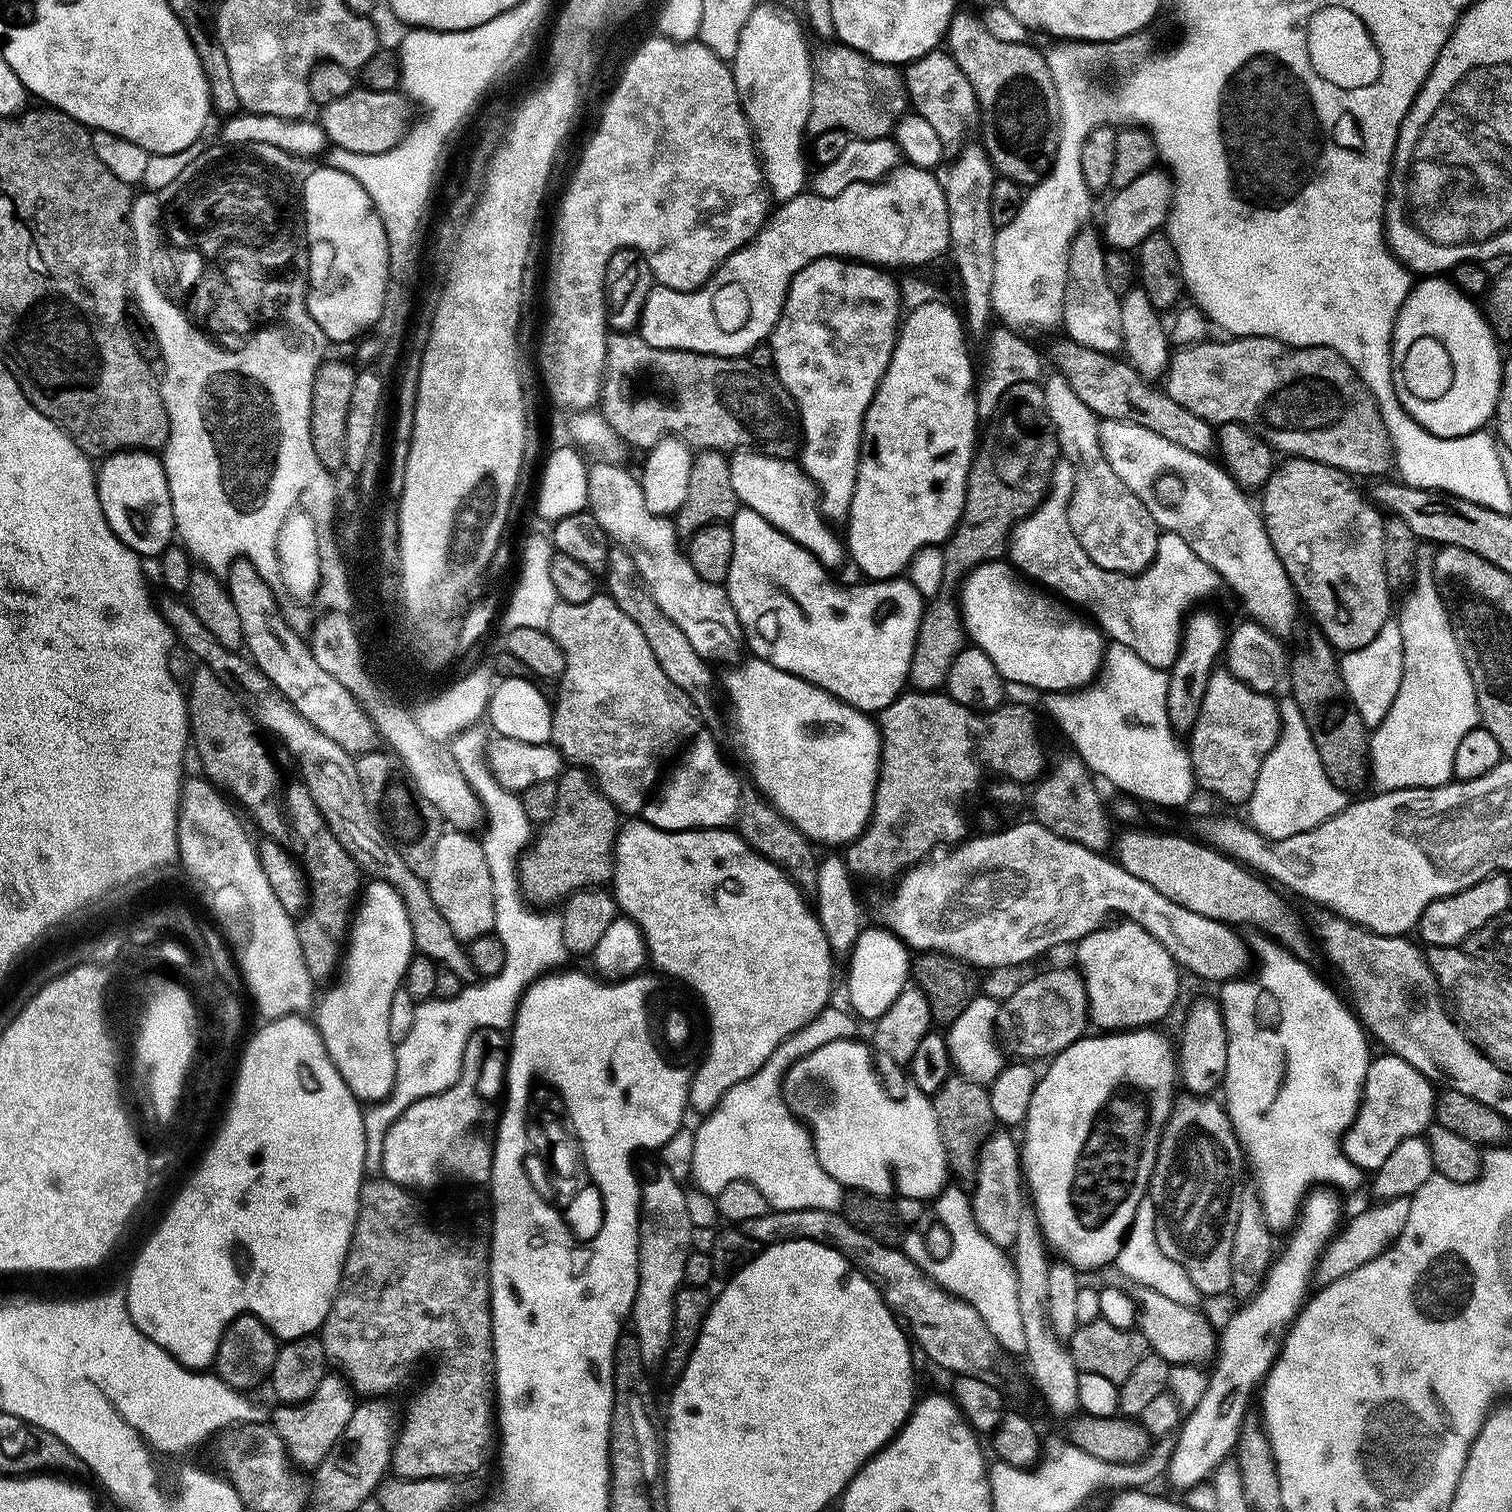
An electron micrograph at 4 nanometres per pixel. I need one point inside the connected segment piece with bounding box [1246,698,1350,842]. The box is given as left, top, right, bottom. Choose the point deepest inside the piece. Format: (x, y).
(1294, 795)

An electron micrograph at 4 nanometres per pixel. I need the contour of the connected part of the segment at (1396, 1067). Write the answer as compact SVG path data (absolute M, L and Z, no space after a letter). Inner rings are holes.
M1384 1054L1381 1060L1373 1059L1368 1065L1368 1077L1364 1083L1364 1095L1360 1112L1352 1127L1342 1137L1344 1154L1365 1173L1374 1174L1402 1142L1421 1137L1433 1127L1436 1118L1437 1089L1433 1081L1423 1076L1414 1066L1402 1058Z

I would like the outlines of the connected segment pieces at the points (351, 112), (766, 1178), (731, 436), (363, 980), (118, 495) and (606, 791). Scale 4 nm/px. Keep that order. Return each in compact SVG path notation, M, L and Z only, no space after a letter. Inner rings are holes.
M354 90L346 94L346 98L338 98L338 102L323 105L319 112L318 123L325 141L333 149L363 156L377 156L394 150L408 137L408 130L414 123L413 105L399 91Z
M829 1006L824 1009L824 1013L818 1017L817 1020L811 1020L810 1023L802 1030L798 1030L789 1038L786 1043L780 1045L779 1050L772 1055L770 1062L766 1062L766 1066L758 1074L754 1074L746 1082L742 1082L738 1086L734 1086L734 1090L730 1090L722 1098L722 1102L715 1108L714 1111L707 1117L708 1120L700 1129L696 1132L696 1141L692 1144L692 1176L696 1179L695 1186L701 1193L704 1193L710 1197L717 1197L722 1194L722 1190L726 1190L726 1186L730 1186L730 1182L750 1182L750 1186L754 1186L762 1194L762 1198L766 1198L769 1209L777 1212L785 1212L786 1210L830 1210L831 1212L840 1212L844 1207L844 1197L846 1195L846 1189L844 1185L839 1184L834 1178L830 1178L830 1174L826 1174L826 1170L822 1166L822 1162L818 1162L816 1157L816 1147L812 1144L812 1133L797 1117L794 1115L789 1101L780 1093L780 1084L782 1088L782 1081L791 1072L792 1067L801 1060L802 1057L810 1055L811 1052L816 1051L817 1048L826 1046L830 1042L838 1042L839 1040L856 1040L858 1034L856 1034L856 1024L858 1020L851 1011L845 1010L843 1012L840 1008L835 1006Z
M613 333L608 339L608 369L606 371L604 390L600 403L607 427L613 431L617 437L636 447L642 449L642 452L651 451L663 439L674 437L681 439L687 446L695 451L723 451L728 450L732 440L744 440L745 449L751 450L756 454L765 456L774 456L777 460L791 461L798 452L798 420L797 406L793 402L791 394L780 385L779 378L767 368L759 368L752 364L748 358L733 358L730 356L714 356L698 354L692 351L668 351L658 350L657 347L650 346L648 342L639 333Z
M372 882L369 885L369 888L367 885L363 889L358 911L350 928L350 943L346 948L348 965L345 968L343 965L342 968L344 981L337 988L329 987L325 996L323 993L318 1004L318 1027L334 1066L340 1071L357 1100L365 1105L375 1106L387 1100L388 1095L394 1090L397 1045L393 1044L390 1038L390 1006L394 1003L394 994L398 994L404 987L404 979L410 970L410 962L417 955L417 950L410 918L406 914L406 906L400 895L383 882Z
M133 450L116 452L101 464L96 489L110 530L141 558L160 558L177 539L174 502L163 459L148 450Z
M597 594L593 600L582 606L570 606L558 602L554 606L554 614L550 614L550 622L546 630L554 638L554 642L558 642L558 646L562 646L562 654L566 658L566 670L558 684L560 701L555 701L552 714L551 743L563 756L565 765L583 768L592 777L600 793L614 805L621 817L639 817L643 813L644 807L648 805L654 789L661 783L660 767L668 759L671 761L701 731L702 714L696 709L694 702L690 702L688 695L682 690L678 690L678 686L674 686L674 682L670 682L670 678L666 678L666 670L662 670L662 666L658 666L658 658L654 658L654 650L650 650L650 642L646 642L646 634L642 634L642 630L638 630L635 622L626 618L626 614L622 614L622 610L618 610L618 606L613 602L611 596Z

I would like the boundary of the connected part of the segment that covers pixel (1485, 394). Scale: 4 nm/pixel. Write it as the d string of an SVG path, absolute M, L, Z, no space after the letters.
M1424 278L1413 287L1408 295L1408 300L1402 306L1402 310L1396 319L1396 329L1392 335L1392 377L1394 386L1398 390L1398 398L1402 402L1404 409L1410 414L1414 422L1418 422L1431 435L1440 439L1456 440L1464 436L1483 433L1484 428L1493 423L1496 419L1496 407L1500 401L1500 391L1502 390L1502 378L1504 377L1505 357L1500 356L1501 345L1498 343L1496 334L1488 325L1488 317L1483 311L1476 309L1477 301L1473 297L1464 295L1456 289L1456 285L1448 278Z

